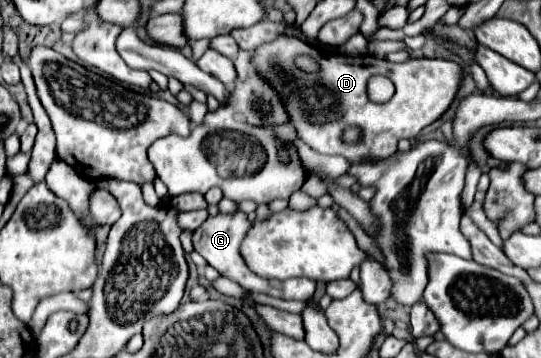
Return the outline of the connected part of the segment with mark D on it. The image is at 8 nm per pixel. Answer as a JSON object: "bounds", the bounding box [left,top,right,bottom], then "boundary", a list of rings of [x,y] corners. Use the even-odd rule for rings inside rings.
{"bounds":[253,37,465,165],"boundary":[[[279,37],[273,43],[255,49],[253,65],[259,73],[267,73],[269,83],[285,99],[299,139],[317,153],[343,155],[351,165],[361,163],[361,159],[389,159],[395,155],[399,139],[415,139],[423,127],[435,123],[453,103],[465,73],[463,65],[445,59],[411,57],[403,63],[391,63],[373,55],[355,59],[345,55],[327,55],[323,49],[291,37]],[[299,53],[313,55],[321,65],[321,71],[311,75],[297,69],[293,57]],[[371,75],[385,75],[393,81],[395,95],[387,103],[369,101],[367,81]],[[349,125],[363,129],[363,139],[361,143],[351,145],[351,153],[347,153],[347,145],[341,141],[341,133]]]}

